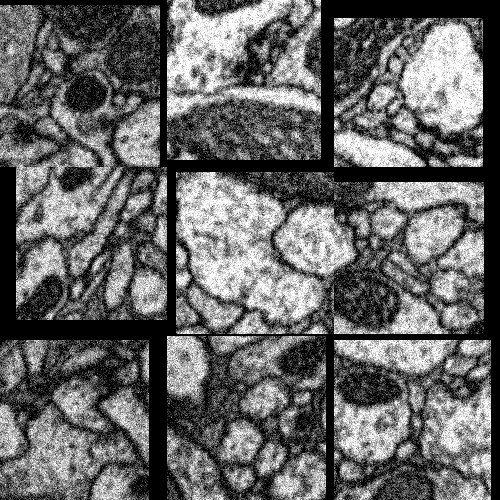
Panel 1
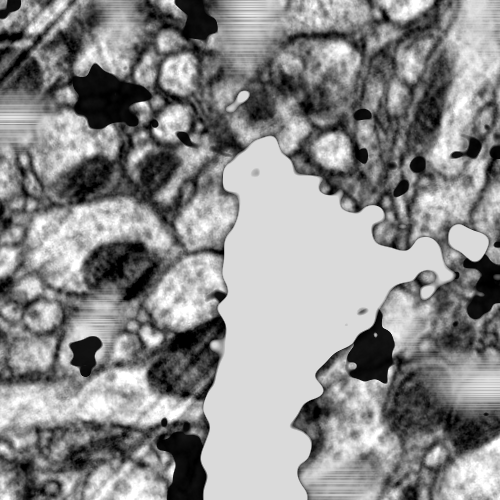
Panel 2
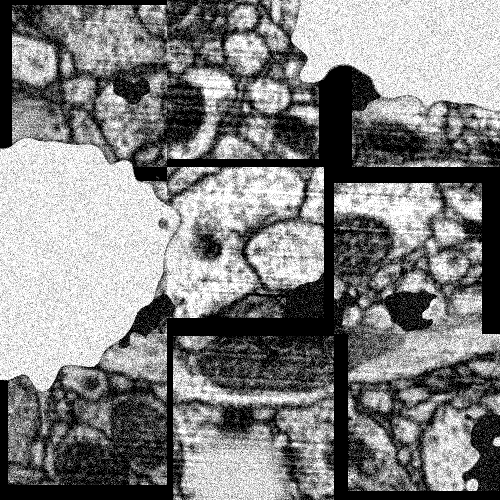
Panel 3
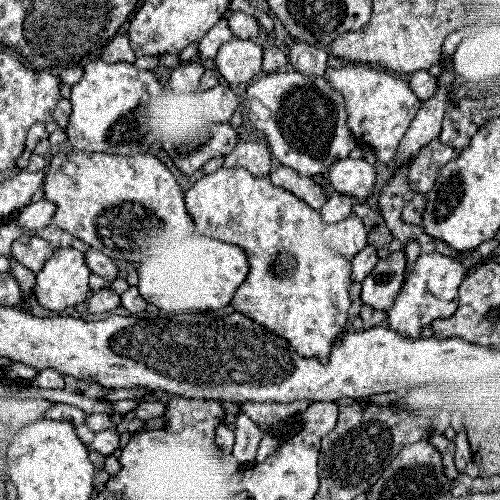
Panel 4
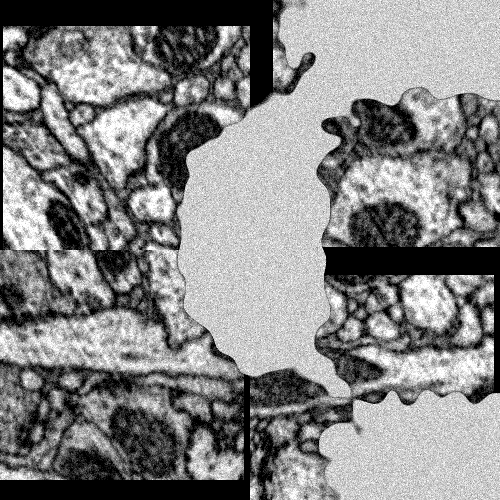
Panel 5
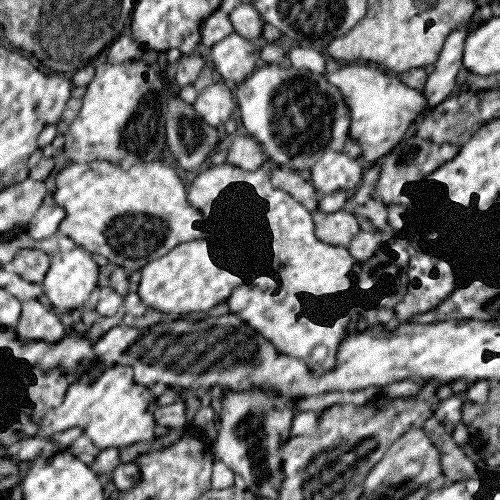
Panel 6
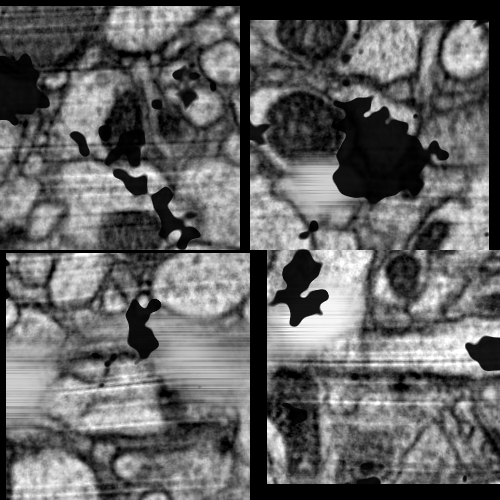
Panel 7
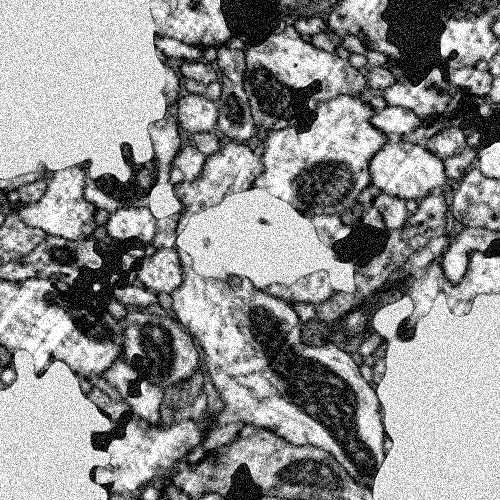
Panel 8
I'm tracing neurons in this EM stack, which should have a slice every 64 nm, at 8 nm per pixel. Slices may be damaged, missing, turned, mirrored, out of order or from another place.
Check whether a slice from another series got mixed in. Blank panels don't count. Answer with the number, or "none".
none

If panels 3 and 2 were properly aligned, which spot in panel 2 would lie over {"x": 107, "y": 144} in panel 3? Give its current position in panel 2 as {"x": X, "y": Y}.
{"x": 362, "y": 97}

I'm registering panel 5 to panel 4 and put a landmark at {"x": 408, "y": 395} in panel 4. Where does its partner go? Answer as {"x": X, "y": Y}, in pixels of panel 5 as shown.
{"x": 93, "y": 375}

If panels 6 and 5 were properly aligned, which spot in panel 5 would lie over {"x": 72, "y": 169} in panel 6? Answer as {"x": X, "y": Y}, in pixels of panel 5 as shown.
{"x": 451, "y": 162}

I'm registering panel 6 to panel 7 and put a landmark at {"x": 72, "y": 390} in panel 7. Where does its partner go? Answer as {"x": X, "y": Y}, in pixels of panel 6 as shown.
{"x": 77, "y": 397}

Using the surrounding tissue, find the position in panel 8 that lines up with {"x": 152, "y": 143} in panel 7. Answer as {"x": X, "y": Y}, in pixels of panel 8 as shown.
{"x": 257, "y": 120}

